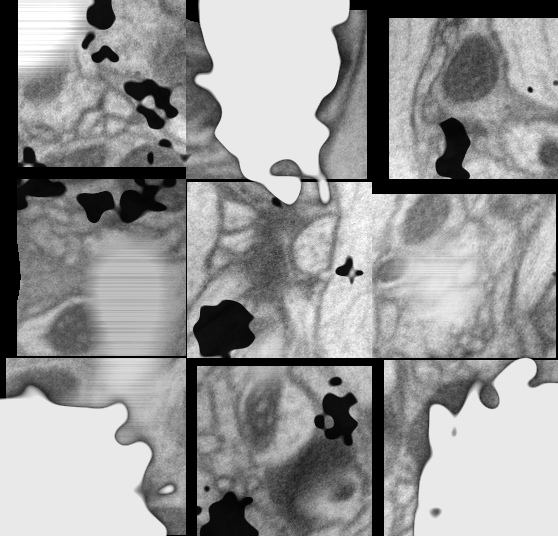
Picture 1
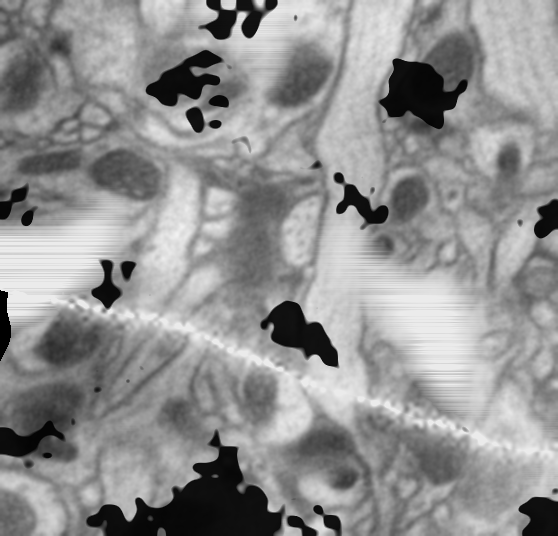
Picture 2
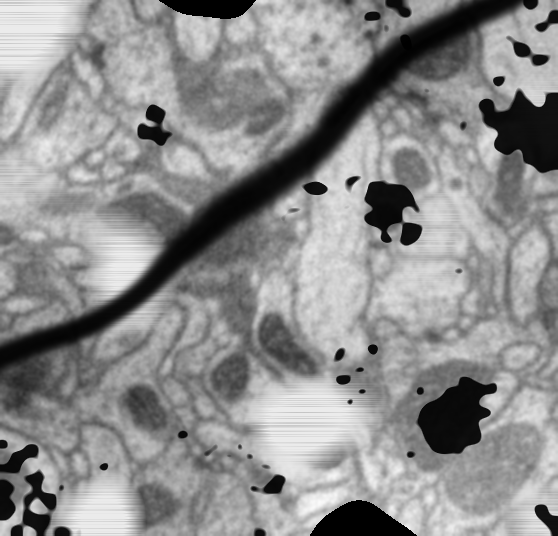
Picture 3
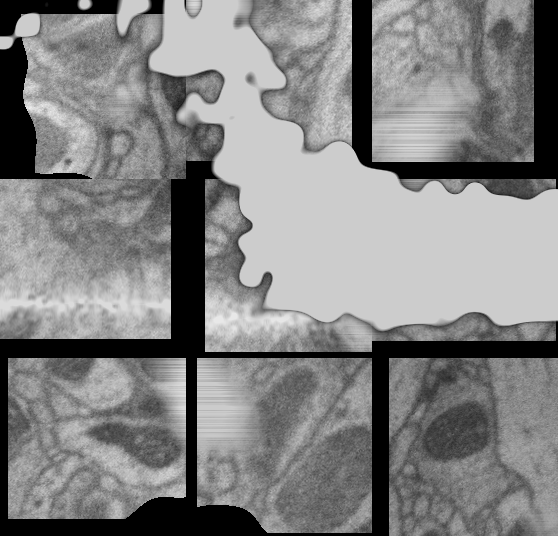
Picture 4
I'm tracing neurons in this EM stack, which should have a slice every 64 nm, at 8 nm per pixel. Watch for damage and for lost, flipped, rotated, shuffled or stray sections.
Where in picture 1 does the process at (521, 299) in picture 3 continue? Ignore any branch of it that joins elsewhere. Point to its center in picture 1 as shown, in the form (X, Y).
(544, 255)

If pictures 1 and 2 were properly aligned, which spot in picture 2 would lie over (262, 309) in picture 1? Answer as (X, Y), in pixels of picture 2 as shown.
(244, 305)

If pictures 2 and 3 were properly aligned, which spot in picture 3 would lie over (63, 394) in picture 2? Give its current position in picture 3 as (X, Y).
(27, 367)

